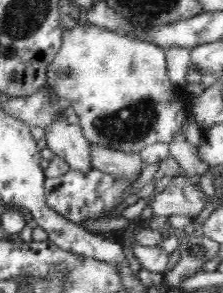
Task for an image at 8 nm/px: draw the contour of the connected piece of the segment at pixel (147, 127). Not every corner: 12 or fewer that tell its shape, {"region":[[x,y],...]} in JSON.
{"region":[[93,24],[63,34],[47,85],[91,146],[181,134],[166,49]]}

